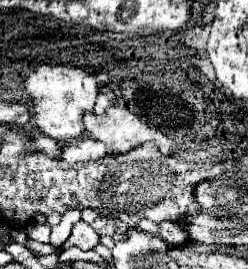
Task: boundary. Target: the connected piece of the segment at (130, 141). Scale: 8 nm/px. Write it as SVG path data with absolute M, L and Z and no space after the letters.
M109 107L107 115L99 117L93 113L85 113L83 117L87 133L109 145L113 153L129 153L131 149L143 145L145 141L155 143L163 155L175 155L179 153L179 147L173 145L173 141L163 135L157 129L151 129L147 123L143 123L135 113L127 111L125 107Z

